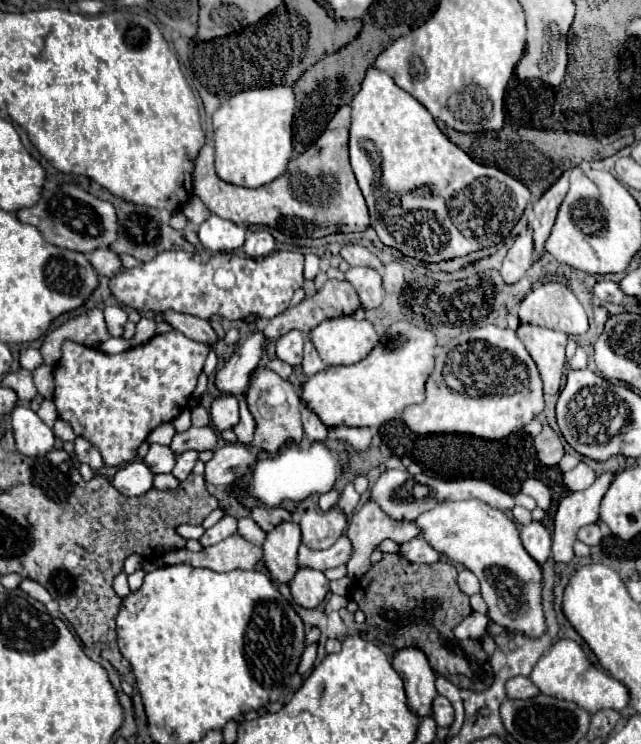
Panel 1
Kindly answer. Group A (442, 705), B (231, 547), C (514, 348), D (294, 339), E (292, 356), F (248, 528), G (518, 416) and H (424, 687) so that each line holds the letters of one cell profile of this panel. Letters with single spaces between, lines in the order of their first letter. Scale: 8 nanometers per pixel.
A
B
C G
D E
F
H

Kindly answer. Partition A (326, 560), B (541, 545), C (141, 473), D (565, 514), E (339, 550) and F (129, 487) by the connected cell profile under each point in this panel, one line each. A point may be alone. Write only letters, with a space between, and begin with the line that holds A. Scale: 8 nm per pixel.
A E
B
C F
D

